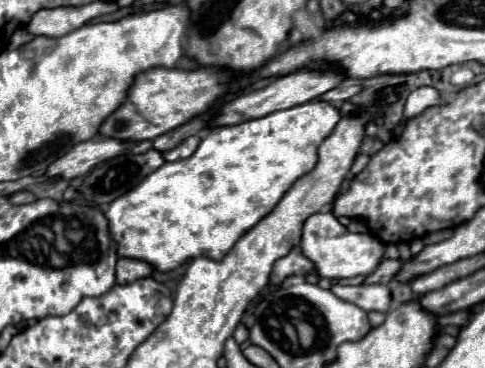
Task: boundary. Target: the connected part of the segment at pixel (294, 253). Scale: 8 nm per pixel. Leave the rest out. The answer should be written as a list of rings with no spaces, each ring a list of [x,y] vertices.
[[[296,245],[286,257],[282,257],[274,263],[274,269],[270,273],[270,283],[280,285],[290,275],[306,275],[312,267],[314,267],[314,263],[310,263],[310,259],[306,259],[302,255],[302,249]]]

